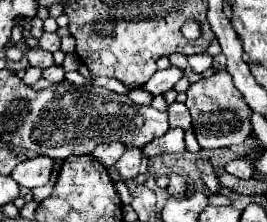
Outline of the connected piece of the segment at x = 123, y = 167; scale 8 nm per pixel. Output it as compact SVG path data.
M126 146L124 154L122 154L120 160L116 162L116 170L118 170L120 182L124 182L124 184L128 184L128 186L134 184L134 178L138 176L138 170L140 170L140 160L142 160L140 148Z

